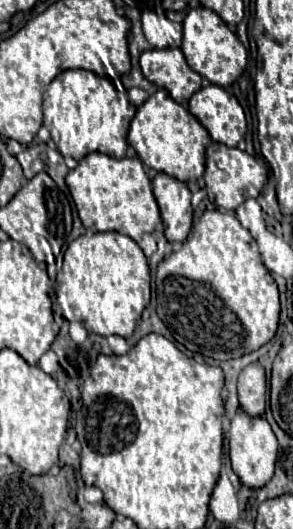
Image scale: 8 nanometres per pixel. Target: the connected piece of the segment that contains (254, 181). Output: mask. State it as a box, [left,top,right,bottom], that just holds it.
[204,142,268,210]

